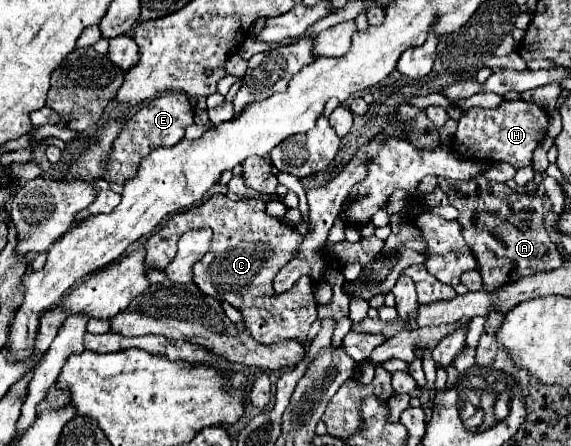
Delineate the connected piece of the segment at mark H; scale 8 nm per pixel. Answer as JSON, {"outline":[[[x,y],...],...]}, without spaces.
{"outline":[[[523,99],[505,101],[497,109],[473,107],[465,111],[465,115],[459,119],[451,148],[461,153],[463,157],[469,157],[475,161],[485,161],[485,163],[505,161],[515,169],[519,169],[519,167],[531,165],[533,149],[543,141],[543,137],[547,135],[547,129],[549,129],[547,111]]]}

